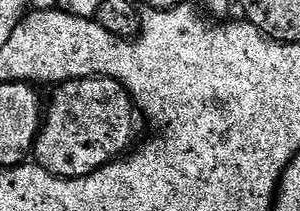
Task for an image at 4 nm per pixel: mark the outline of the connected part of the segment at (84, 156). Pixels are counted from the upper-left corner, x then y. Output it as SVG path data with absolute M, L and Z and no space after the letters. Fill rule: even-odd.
M84 76L81 80L63 80L55 88L50 100L48 96L45 101L42 127L32 149L39 166L53 176L75 180L131 151L140 116L124 85L107 76Z

